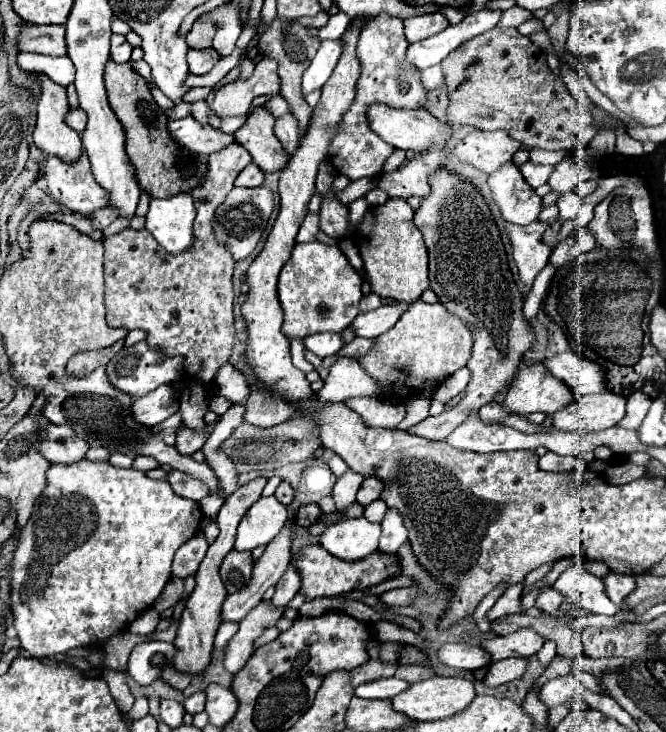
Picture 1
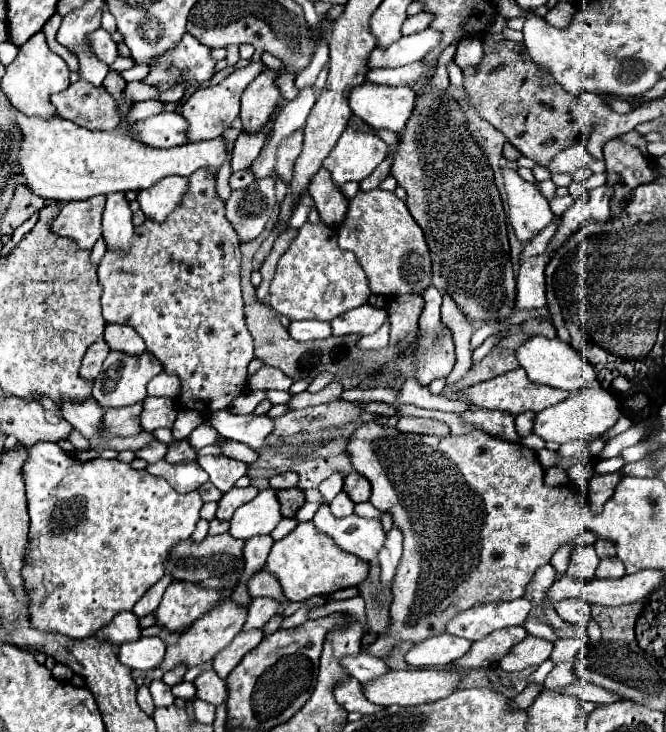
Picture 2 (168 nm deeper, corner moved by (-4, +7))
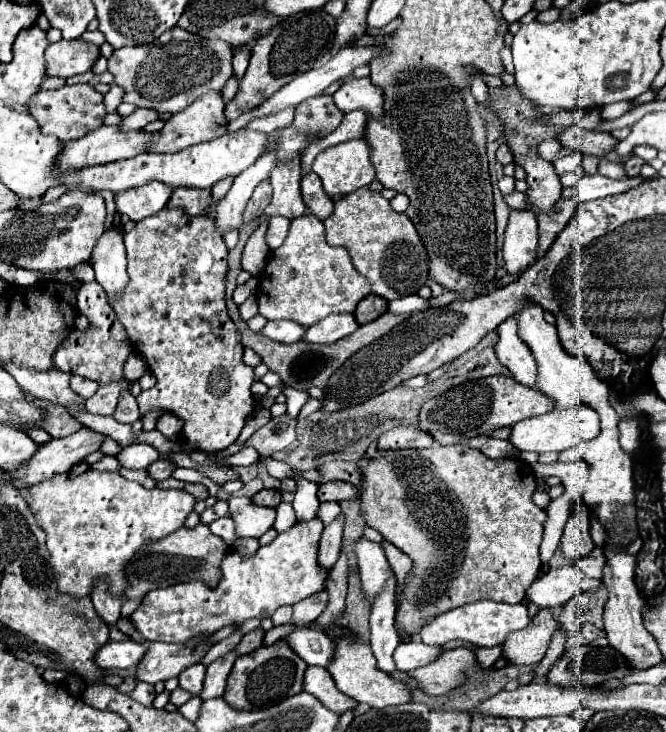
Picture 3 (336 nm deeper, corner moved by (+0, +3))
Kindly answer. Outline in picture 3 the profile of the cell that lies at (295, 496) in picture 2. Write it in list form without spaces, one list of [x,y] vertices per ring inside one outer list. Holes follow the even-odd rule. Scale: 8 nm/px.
[[[262,489],[260,493],[256,493],[252,497],[252,501],[256,505],[266,505],[266,507],[274,507],[276,509],[282,503],[282,495],[278,491],[274,491],[274,489]]]

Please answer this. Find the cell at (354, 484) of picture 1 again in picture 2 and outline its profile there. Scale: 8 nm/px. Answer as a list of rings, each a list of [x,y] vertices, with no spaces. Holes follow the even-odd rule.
[[[338,493],[336,499],[330,503],[330,509],[332,509],[334,517],[348,517],[354,513],[354,503],[350,503],[350,499],[346,499],[346,495]]]

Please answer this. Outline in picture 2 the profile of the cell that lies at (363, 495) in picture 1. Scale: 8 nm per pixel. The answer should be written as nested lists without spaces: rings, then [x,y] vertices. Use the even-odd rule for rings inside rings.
[[[356,471],[348,473],[344,477],[344,487],[342,487],[344,493],[348,493],[348,497],[354,501],[354,503],[362,503],[362,501],[368,501],[370,499],[370,481],[362,475],[358,475]]]

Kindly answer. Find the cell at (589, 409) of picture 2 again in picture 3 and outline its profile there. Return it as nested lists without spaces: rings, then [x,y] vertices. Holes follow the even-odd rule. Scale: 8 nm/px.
[[[578,405],[578,407],[570,407],[570,409],[554,409],[546,415],[538,415],[538,417],[530,417],[524,421],[518,421],[512,427],[512,435],[510,435],[510,443],[518,449],[518,451],[536,451],[536,453],[544,453],[544,451],[564,451],[568,447],[574,445],[584,445],[590,439],[598,437],[600,431],[600,419],[598,413],[592,407],[586,405]]]

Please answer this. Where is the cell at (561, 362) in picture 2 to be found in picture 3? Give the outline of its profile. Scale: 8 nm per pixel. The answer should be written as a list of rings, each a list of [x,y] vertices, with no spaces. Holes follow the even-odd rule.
[[[510,317],[504,323],[500,323],[498,333],[500,333],[500,341],[494,347],[498,361],[510,369],[512,377],[518,383],[522,383],[526,387],[534,387],[534,375],[538,375],[536,359],[534,359],[530,347],[526,347],[526,343],[522,343],[522,339],[518,335],[516,319]]]

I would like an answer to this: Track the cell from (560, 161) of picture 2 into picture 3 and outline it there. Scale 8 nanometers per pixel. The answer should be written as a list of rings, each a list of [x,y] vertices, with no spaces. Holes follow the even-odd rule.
[[[554,139],[542,141],[542,143],[538,145],[538,153],[540,153],[540,155],[546,159],[546,161],[550,161],[550,163],[554,163],[554,161],[558,159],[560,149],[562,149],[562,145],[560,145],[558,141],[554,141]]]

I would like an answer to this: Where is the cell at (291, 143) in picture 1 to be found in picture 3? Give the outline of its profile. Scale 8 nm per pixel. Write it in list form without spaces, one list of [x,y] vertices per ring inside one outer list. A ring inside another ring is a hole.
[[[300,161],[294,163],[276,163],[270,173],[270,183],[274,189],[272,201],[266,207],[266,215],[282,215],[288,219],[296,219],[306,213],[306,205],[300,195]]]

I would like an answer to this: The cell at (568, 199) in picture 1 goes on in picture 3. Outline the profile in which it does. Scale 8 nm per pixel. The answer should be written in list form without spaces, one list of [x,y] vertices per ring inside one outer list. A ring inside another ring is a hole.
[[[516,190],[510,195],[505,195],[504,200],[511,209],[525,209],[529,207],[526,194]]]

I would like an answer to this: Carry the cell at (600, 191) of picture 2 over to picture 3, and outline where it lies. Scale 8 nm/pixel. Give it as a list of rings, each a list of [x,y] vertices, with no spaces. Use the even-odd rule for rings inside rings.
[[[632,157],[632,159],[628,159],[626,163],[624,163],[624,173],[626,173],[626,177],[638,177],[640,175],[640,167],[642,167],[642,159],[640,157]]]

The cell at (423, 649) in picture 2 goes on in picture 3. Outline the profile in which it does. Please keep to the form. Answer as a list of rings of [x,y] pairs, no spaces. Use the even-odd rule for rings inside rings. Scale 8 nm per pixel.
[[[410,639],[410,643],[400,643],[394,651],[394,663],[400,671],[414,671],[426,663],[432,663],[432,659],[438,659],[442,653],[442,647],[438,645],[426,645],[420,639]]]

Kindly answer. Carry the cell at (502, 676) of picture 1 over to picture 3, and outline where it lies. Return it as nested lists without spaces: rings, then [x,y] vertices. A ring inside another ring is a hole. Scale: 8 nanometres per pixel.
[[[540,609],[538,615],[522,631],[514,631],[502,645],[502,657],[510,665],[536,665],[548,649],[552,633],[558,629],[550,609]]]

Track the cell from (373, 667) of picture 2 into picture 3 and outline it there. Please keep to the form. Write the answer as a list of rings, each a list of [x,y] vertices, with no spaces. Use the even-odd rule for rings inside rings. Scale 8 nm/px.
[[[298,629],[286,641],[308,665],[326,667],[334,661],[334,641],[316,629]]]

